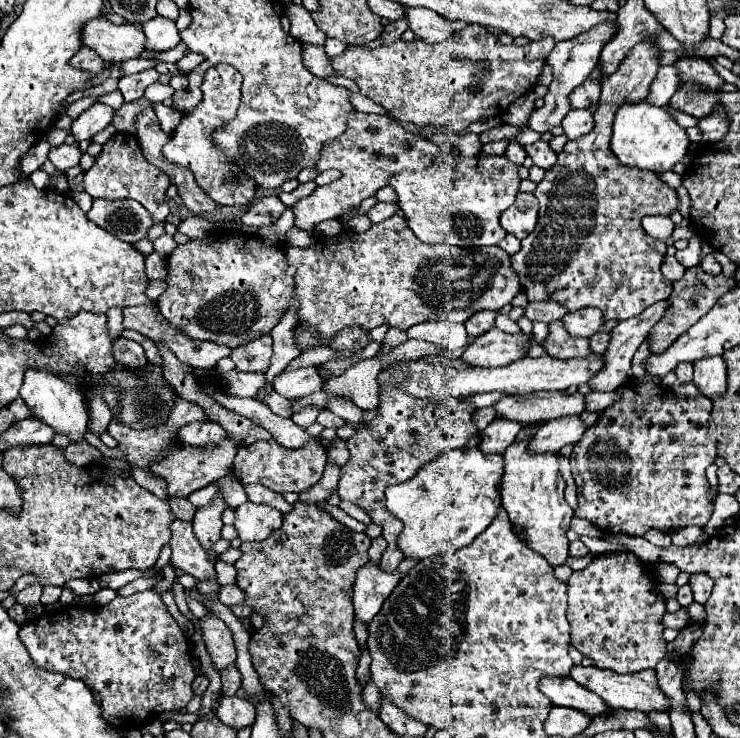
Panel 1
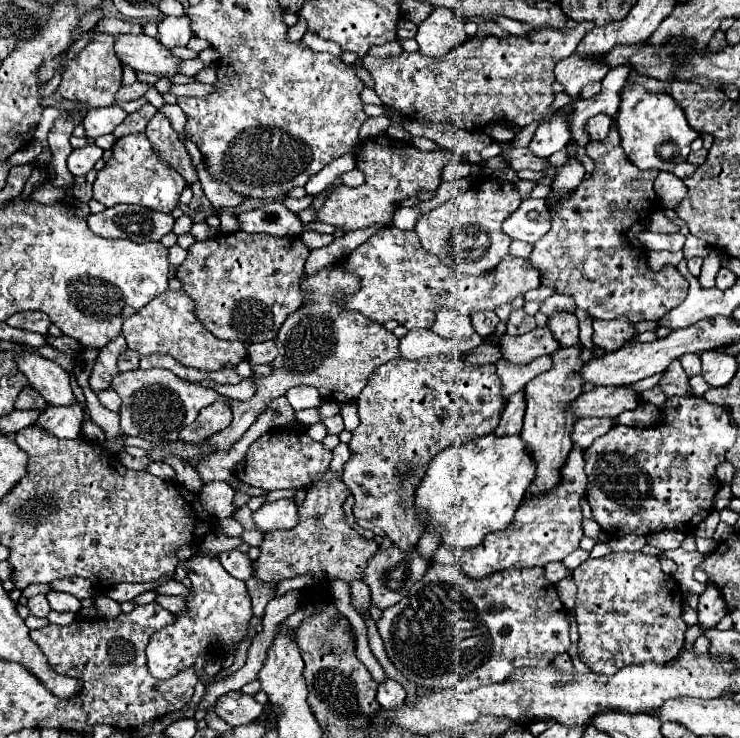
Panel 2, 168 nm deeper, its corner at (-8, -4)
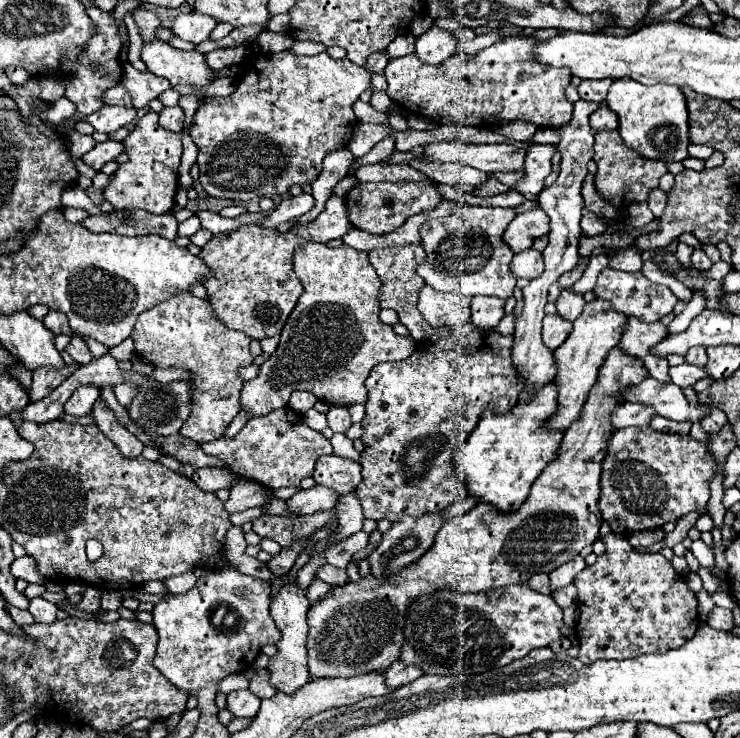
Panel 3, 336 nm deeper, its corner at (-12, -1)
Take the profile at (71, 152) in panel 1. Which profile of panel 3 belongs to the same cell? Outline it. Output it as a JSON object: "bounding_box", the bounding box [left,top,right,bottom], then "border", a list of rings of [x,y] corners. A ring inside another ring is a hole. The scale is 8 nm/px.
{"bounding_box":[82,140,124,170],"border":[[[106,140],[102,144],[96,144],[90,152],[86,152],[82,156],[82,162],[92,166],[94,170],[100,170],[106,162],[110,160],[116,160],[118,154],[124,152],[124,144],[122,142],[116,142],[116,140]]]}

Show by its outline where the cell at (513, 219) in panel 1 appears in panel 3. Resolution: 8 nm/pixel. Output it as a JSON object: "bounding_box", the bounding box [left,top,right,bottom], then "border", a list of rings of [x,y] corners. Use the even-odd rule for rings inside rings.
{"bounding_box":[502,208,548,254],"border":[[[538,208],[516,216],[504,230],[502,240],[512,248],[514,254],[532,248],[538,236],[548,234],[548,216]]]}

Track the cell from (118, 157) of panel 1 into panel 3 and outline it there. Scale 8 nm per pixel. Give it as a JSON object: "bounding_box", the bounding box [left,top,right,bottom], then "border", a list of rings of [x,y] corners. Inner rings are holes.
{"bounding_box":[104,112,182,214],"border":[[[148,112],[122,142],[128,154],[128,162],[120,164],[116,174],[110,176],[110,184],[104,190],[104,198],[116,208],[140,208],[150,214],[166,214],[174,206],[174,194],[178,188],[178,166],[182,156],[182,134],[170,132],[160,126],[158,114]]]}

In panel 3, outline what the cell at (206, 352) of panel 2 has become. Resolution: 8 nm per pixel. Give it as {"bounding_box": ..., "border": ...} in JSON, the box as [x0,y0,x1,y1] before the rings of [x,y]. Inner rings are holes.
{"bounding_box":[132,292,254,444],"border":[[[184,292],[156,304],[150,310],[144,310],[138,316],[132,340],[136,352],[156,368],[170,366],[192,374],[188,380],[192,388],[190,416],[182,424],[180,434],[200,444],[220,438],[236,414],[242,410],[240,390],[244,380],[240,378],[238,368],[254,362],[254,356],[250,352],[252,338],[248,338],[244,332],[226,328],[214,316],[212,304],[208,300],[200,300],[194,294]]]}

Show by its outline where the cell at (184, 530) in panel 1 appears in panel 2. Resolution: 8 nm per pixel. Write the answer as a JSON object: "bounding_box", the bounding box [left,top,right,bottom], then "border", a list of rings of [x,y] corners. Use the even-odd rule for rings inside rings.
{"bounding_box":[146,555,252,679],"border":[[[194,555],[182,565],[192,581],[192,593],[186,597],[188,611],[176,615],[176,621],[172,625],[156,631],[146,647],[148,669],[158,679],[168,679],[184,667],[194,665],[198,653],[210,653],[212,649],[216,651],[230,641],[242,641],[248,621],[252,617],[246,583],[228,575],[218,557]]]}

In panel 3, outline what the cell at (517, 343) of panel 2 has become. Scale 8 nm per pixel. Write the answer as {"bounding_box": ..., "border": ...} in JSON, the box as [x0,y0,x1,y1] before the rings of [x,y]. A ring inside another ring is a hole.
{"bounding_box":[542,314,572,350],"border":[[[560,314],[544,316],[542,320],[542,341],[550,350],[556,350],[572,332],[572,322],[564,320]]]}

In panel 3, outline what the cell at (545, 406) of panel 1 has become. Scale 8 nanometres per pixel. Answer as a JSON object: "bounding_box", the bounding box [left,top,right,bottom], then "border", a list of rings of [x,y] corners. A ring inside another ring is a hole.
{"bounding_box":[624,376,708,422],"border":[[[652,376],[644,380],[644,384],[638,384],[638,388],[628,388],[624,392],[626,402],[644,402],[652,406],[660,416],[676,420],[676,422],[700,422],[704,416],[708,416],[708,410],[704,406],[690,404],[676,384],[670,382],[658,382]]]}

